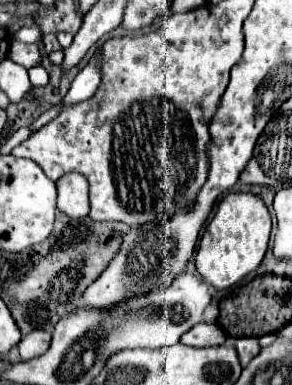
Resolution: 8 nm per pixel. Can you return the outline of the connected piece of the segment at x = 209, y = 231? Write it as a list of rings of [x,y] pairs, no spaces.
[[[228,193],[220,201],[196,251],[196,269],[202,279],[216,289],[228,289],[244,279],[262,263],[268,249],[270,229],[270,213],[260,197],[250,193]]]

